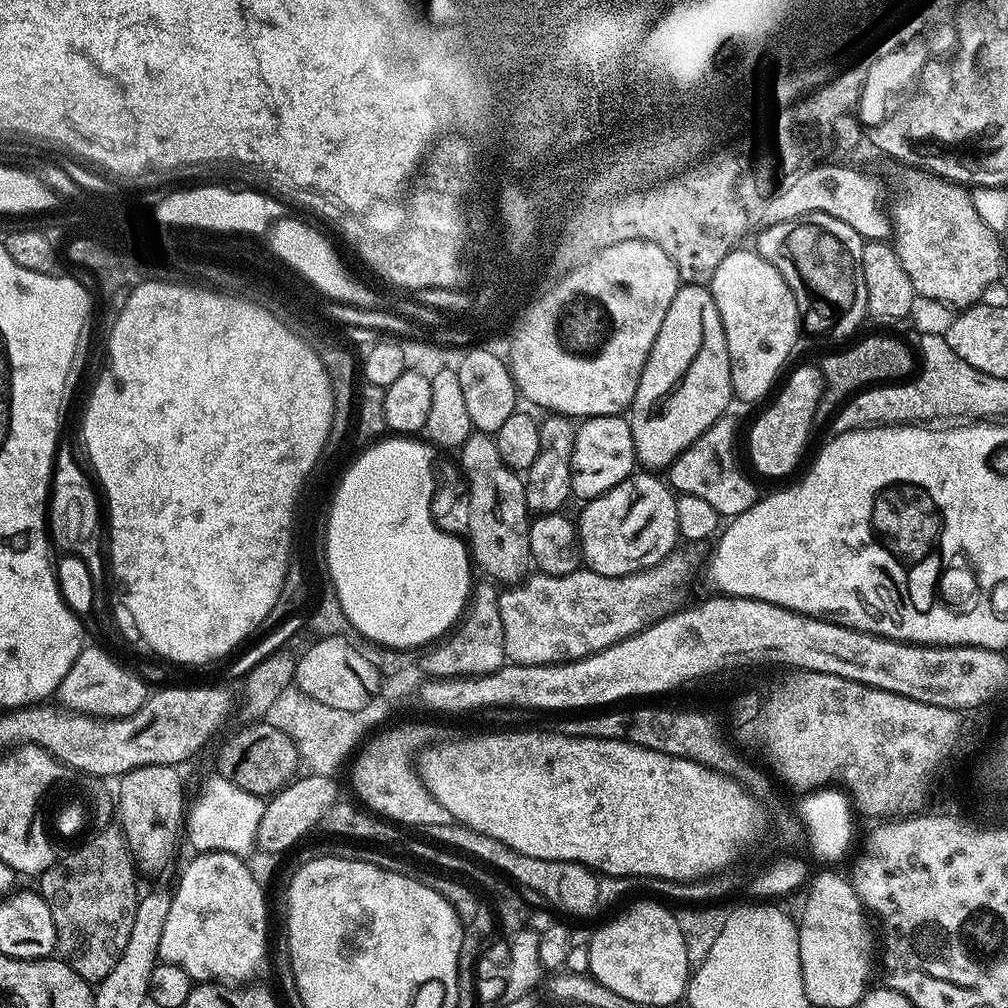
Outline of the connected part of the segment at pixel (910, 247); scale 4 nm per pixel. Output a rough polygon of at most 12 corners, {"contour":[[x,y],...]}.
{"contour":[[918,167],[892,184],[890,240],[917,296],[977,303],[1001,237],[971,191]]}

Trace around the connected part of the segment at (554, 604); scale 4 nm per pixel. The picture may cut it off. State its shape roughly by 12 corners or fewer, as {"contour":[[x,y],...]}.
{"contour":[[673,550],[632,576],[532,574],[500,592],[504,655],[562,664],[685,603]]}

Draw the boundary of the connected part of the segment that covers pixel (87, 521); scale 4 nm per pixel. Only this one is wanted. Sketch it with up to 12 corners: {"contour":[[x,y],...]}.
{"contour":[[66,440],[57,445],[49,535],[101,579],[102,512]]}

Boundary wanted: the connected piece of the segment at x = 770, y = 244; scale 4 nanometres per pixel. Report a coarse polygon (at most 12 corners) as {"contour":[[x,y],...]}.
{"contour":[[830,214],[761,227],[805,333],[866,320],[866,241]]}

